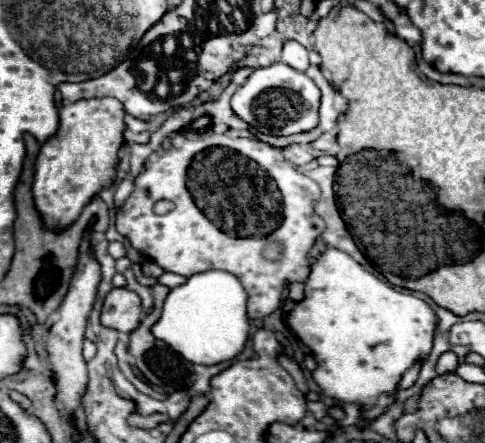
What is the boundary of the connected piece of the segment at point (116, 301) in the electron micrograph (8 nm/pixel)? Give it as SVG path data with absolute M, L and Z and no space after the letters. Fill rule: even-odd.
M112 289L102 305L100 323L104 327L130 333L140 323L140 297L128 289Z

